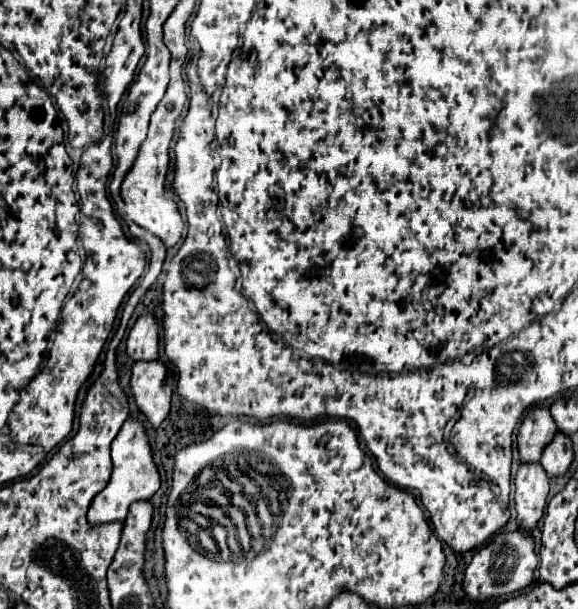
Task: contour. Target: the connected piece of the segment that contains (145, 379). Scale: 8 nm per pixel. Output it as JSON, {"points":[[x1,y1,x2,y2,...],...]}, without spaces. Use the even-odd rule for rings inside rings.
{"points":[[160,359,136,361,132,365,132,393,138,409,156,429,170,413,172,377]]}

